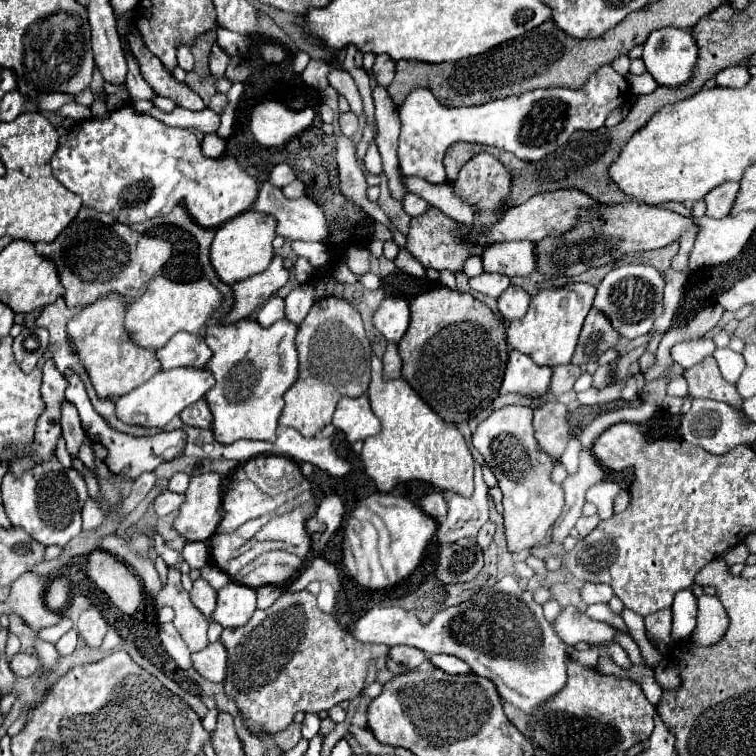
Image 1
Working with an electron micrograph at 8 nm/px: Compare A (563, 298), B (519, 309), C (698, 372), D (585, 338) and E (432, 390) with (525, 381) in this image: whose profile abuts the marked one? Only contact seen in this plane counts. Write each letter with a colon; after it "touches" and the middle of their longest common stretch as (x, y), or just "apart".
A: touches (532, 358)
B: apart
C: apart
D: apart
E: touches (504, 372)

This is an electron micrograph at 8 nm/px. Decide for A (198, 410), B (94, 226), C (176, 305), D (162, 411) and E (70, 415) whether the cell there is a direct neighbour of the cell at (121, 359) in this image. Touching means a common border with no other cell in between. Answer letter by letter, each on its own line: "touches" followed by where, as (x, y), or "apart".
A: apart
B: touches (103, 296)
C: touches (128, 333)
D: touches (136, 387)
E: apart

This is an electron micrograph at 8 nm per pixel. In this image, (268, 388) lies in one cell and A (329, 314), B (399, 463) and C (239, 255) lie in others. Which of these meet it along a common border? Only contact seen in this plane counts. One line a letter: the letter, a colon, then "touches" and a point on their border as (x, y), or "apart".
A: touches (296, 377)
B: apart
C: apart

